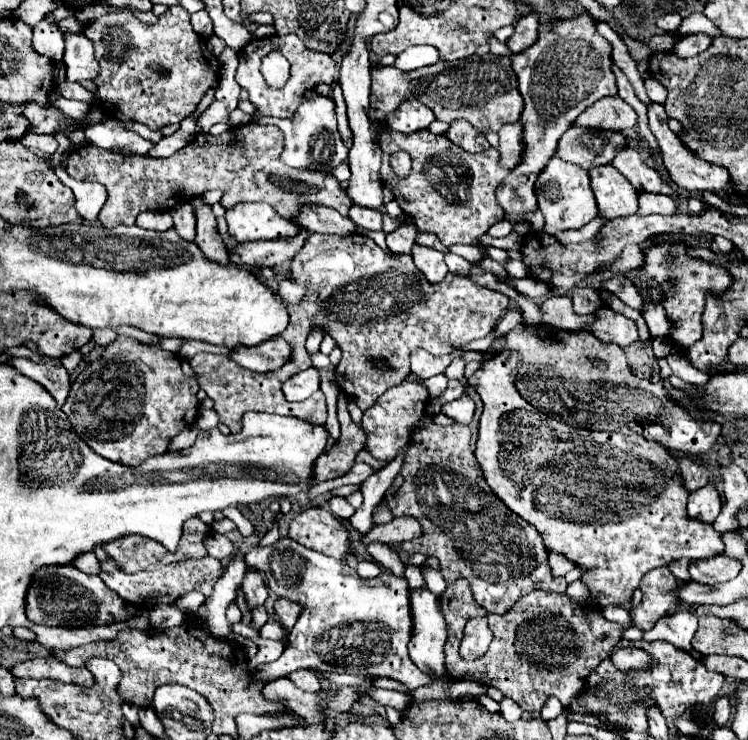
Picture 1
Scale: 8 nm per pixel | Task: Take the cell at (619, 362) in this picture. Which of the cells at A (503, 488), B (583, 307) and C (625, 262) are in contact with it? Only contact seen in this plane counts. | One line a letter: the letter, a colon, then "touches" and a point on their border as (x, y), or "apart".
A: touches (529, 402)
B: apart
C: apart

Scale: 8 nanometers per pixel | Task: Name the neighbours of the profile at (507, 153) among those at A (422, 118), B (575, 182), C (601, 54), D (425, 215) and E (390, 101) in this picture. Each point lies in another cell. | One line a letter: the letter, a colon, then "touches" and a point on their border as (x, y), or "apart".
A: apart
B: apart
C: touches (524, 144)
D: touches (500, 161)
E: touches (508, 122)

